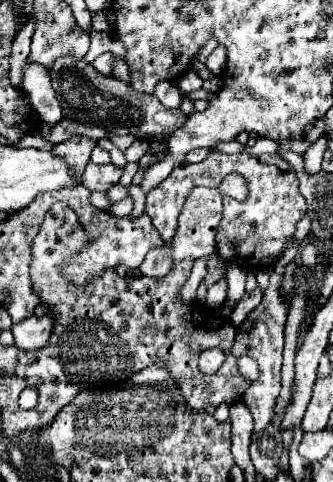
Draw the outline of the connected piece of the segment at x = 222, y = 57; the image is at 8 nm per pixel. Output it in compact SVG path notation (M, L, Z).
M216 46L216 50L206 60L206 68L210 68L214 74L222 74L224 64L226 64L226 48L224 46Z

